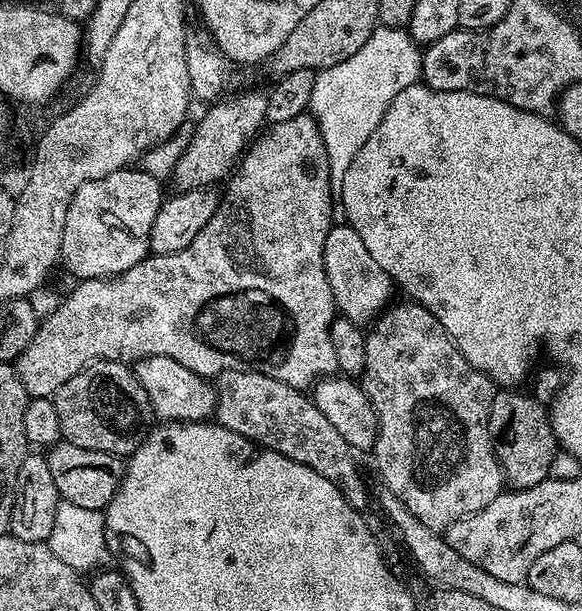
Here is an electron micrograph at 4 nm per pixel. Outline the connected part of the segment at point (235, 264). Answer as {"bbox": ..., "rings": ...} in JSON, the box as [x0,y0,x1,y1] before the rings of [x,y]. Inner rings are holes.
{"bbox":[16,115,338,398],"rings":[[[303,115],[296,119],[288,119],[284,123],[271,124],[249,146],[248,152],[241,158],[240,164],[233,170],[232,176],[225,185],[226,193],[224,189],[216,213],[212,215],[212,219],[208,219],[208,223],[204,223],[200,235],[196,235],[196,239],[192,239],[192,243],[188,243],[184,251],[176,251],[172,255],[148,255],[140,263],[136,263],[136,267],[128,267],[126,271],[117,273],[114,277],[97,277],[91,281],[79,280],[78,286],[67,297],[63,296],[52,312],[41,318],[32,343],[24,347],[16,362],[18,378],[20,383],[24,383],[30,397],[53,398],[54,392],[59,387],[68,383],[72,375],[76,375],[91,361],[133,363],[141,361],[144,357],[167,357],[176,359],[176,363],[184,363],[184,367],[196,371],[203,379],[217,378],[218,374],[226,369],[259,367],[259,370],[269,377],[280,379],[292,388],[300,390],[313,386],[315,381],[331,376],[338,369],[336,351],[332,347],[330,334],[330,324],[334,322],[336,310],[332,287],[328,287],[328,275],[324,271],[324,239],[332,224],[328,151],[324,151],[324,139],[314,118]]]}

